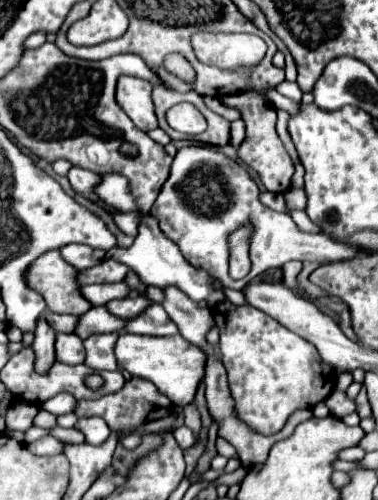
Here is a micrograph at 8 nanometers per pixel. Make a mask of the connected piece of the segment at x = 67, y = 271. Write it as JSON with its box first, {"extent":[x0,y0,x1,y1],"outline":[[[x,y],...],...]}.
{"extent":[25,251,91,315],"outline":[[[47,251],[35,259],[25,275],[29,289],[43,295],[47,309],[53,313],[81,315],[91,305],[79,293],[77,269],[65,263],[59,251]]]}

